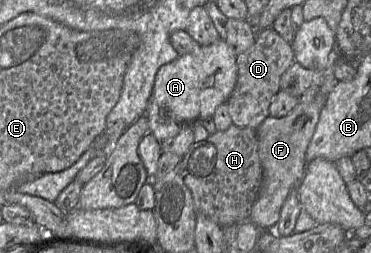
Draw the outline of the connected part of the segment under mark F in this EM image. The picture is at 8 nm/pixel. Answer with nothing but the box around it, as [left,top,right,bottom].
[249,62,338,230]

